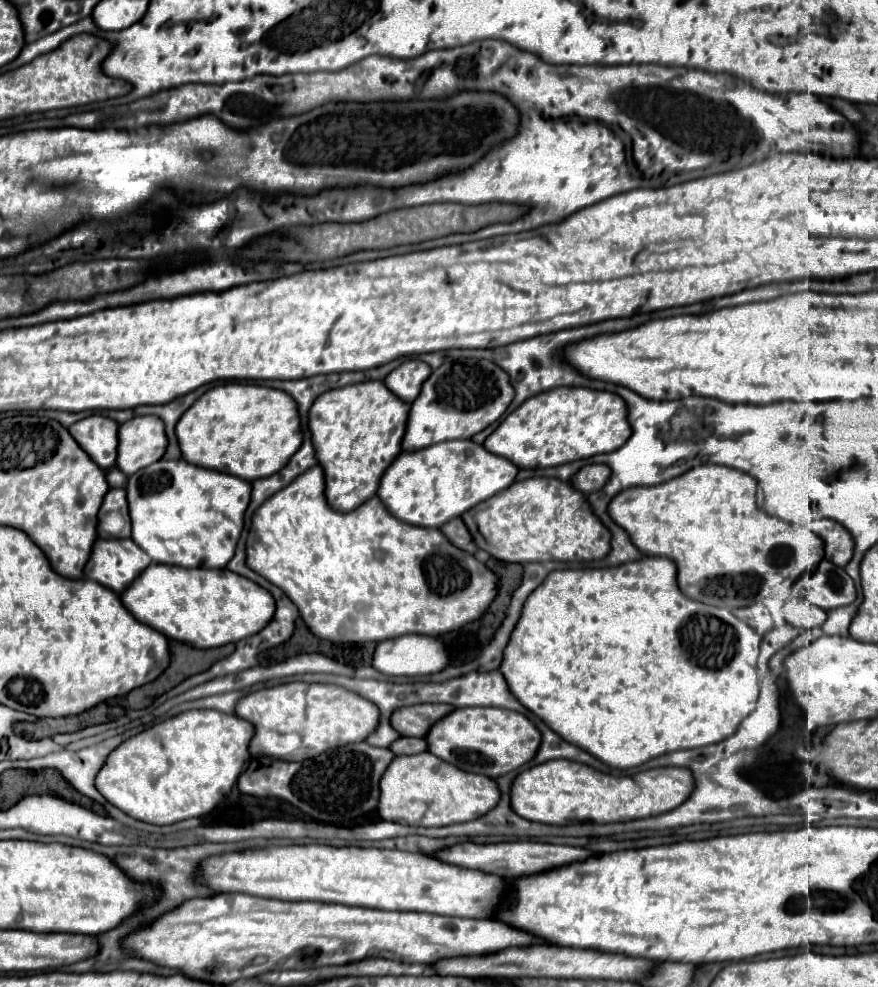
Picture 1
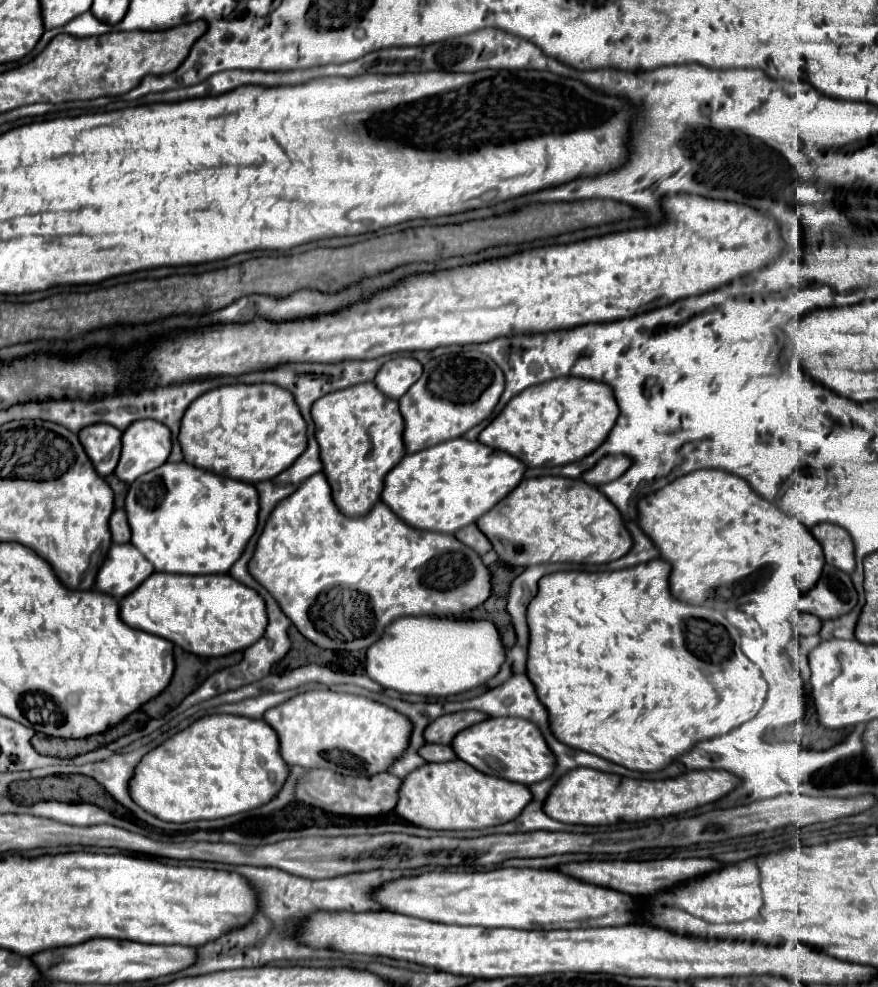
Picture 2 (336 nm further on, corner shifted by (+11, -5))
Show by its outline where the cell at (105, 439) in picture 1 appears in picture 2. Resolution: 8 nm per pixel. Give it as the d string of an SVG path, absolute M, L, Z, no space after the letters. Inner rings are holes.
M95 423L79 431L81 445L85 447L85 453L89 455L95 471L101 477L107 477L115 471L119 453L121 453L121 431L113 425Z

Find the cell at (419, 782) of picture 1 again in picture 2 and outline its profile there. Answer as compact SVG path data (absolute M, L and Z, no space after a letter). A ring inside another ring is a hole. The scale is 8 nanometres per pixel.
M455 759L449 763L425 763L421 767L417 767L413 773L409 773L403 779L403 785L399 789L395 813L417 827L435 829L435 831L439 831L439 829L443 829L443 831L447 831L447 829L485 829L485 827L513 821L525 809L529 799L531 799L531 793L525 785L511 783L511 781L505 781L499 777L489 777L485 773L479 773L465 761Z

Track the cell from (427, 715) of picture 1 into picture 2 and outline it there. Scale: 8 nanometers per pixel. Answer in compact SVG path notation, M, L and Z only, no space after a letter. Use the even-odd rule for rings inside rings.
M457 711L457 713L441 715L433 723L427 725L427 729L425 729L425 741L449 745L451 739L459 731L463 731L465 727L471 727L471 725L483 721L485 717L487 715L481 713L481 711Z

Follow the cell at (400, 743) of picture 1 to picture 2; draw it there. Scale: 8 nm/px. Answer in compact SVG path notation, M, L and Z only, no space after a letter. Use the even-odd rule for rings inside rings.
M425 743L419 749L419 755L425 761L453 761L453 759L457 759L455 751L449 745L437 745L437 743Z

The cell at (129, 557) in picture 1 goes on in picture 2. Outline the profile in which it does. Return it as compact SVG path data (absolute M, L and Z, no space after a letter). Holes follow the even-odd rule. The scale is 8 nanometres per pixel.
M131 543L111 545L97 573L95 589L121 599L137 589L153 571L153 565Z

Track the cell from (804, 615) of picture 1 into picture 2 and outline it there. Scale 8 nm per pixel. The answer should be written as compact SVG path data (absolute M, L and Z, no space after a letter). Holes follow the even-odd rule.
M799 613L799 617L793 621L793 631L799 637L817 635L819 629L821 629L821 619L817 619L815 615L809 615L809 613Z

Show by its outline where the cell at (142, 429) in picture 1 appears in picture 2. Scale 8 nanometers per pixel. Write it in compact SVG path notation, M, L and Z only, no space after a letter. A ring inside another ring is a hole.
M135 421L123 431L121 459L115 475L133 483L139 475L161 467L171 453L171 431L157 421Z

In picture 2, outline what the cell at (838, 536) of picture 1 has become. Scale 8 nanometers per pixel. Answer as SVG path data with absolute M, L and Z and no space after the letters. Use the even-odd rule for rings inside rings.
M819 523L811 527L813 537L821 543L825 561L845 573L853 573L855 557L853 557L853 541L845 529L833 523Z

